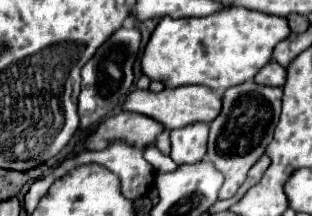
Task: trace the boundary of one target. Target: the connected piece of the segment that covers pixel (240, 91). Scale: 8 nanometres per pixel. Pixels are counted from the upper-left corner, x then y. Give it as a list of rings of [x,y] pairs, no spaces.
[[[244,82],[224,92],[222,112],[210,124],[210,138],[208,138],[208,152],[206,152],[206,158],[224,176],[224,184],[218,192],[218,200],[232,198],[236,190],[242,186],[242,182],[246,180],[248,170],[264,154],[280,118],[280,102],[282,102],[282,88],[260,86],[256,82]]]

